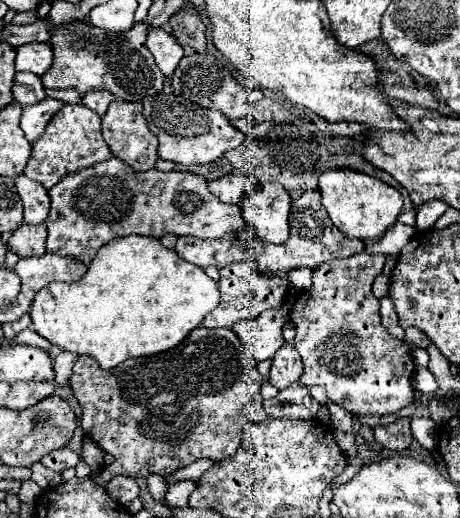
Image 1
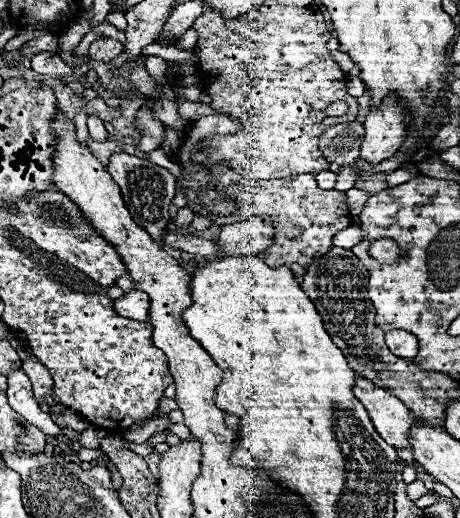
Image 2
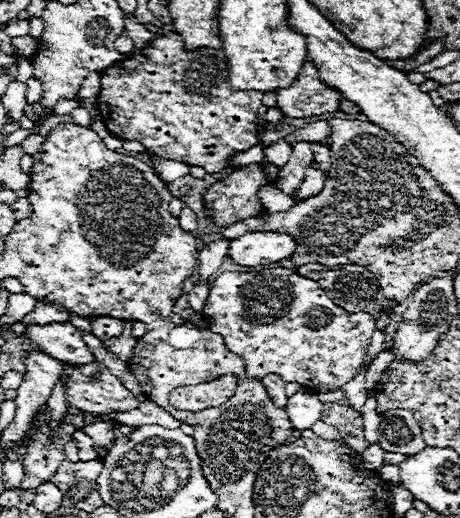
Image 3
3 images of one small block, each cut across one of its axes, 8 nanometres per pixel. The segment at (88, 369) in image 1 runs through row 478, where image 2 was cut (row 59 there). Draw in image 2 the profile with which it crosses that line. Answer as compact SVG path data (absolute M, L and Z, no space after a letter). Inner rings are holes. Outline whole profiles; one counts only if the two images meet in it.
M100 38L100 40L92 42L88 54L90 54L90 58L94 58L94 60L108 62L108 60L112 60L114 56L122 54L122 44L120 44L118 40L114 40L114 38Z

